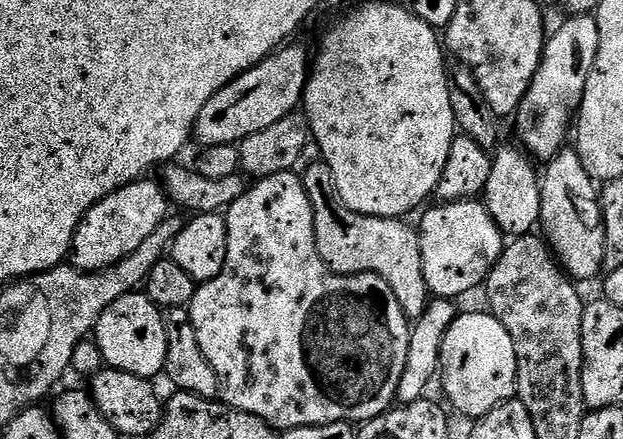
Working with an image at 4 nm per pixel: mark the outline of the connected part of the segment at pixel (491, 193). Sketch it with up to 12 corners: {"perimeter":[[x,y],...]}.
{"perimeter":[[522,147],[494,153],[481,197],[507,238],[534,233],[540,173]]}

